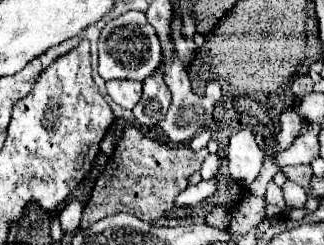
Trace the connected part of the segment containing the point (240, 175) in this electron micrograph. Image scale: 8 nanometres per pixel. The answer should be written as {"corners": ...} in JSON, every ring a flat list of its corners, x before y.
{"corners":[[240,130,234,136,230,136,228,146,228,170,230,176,242,184,248,186,256,180,258,172,262,170,262,164,266,160,266,152,256,144,256,138,250,130]]}

